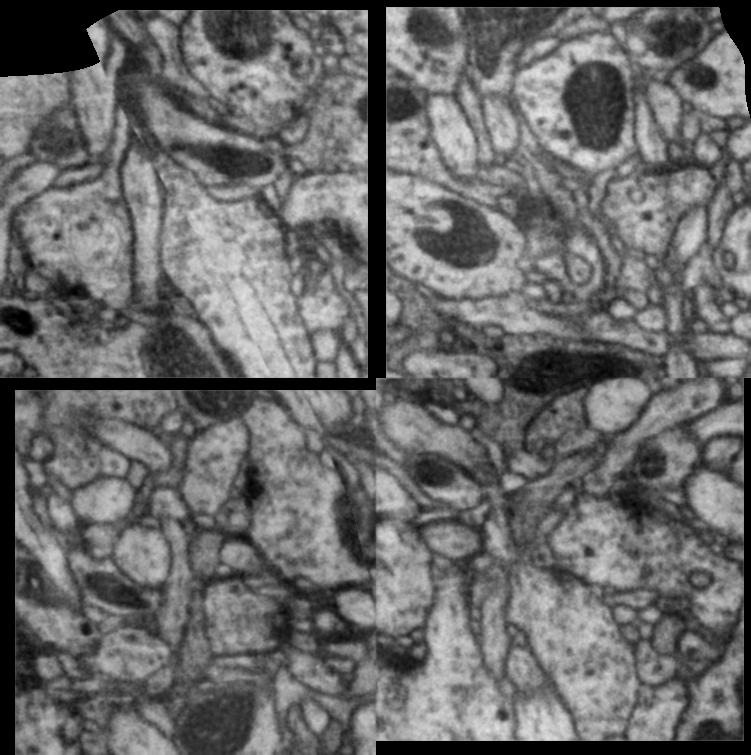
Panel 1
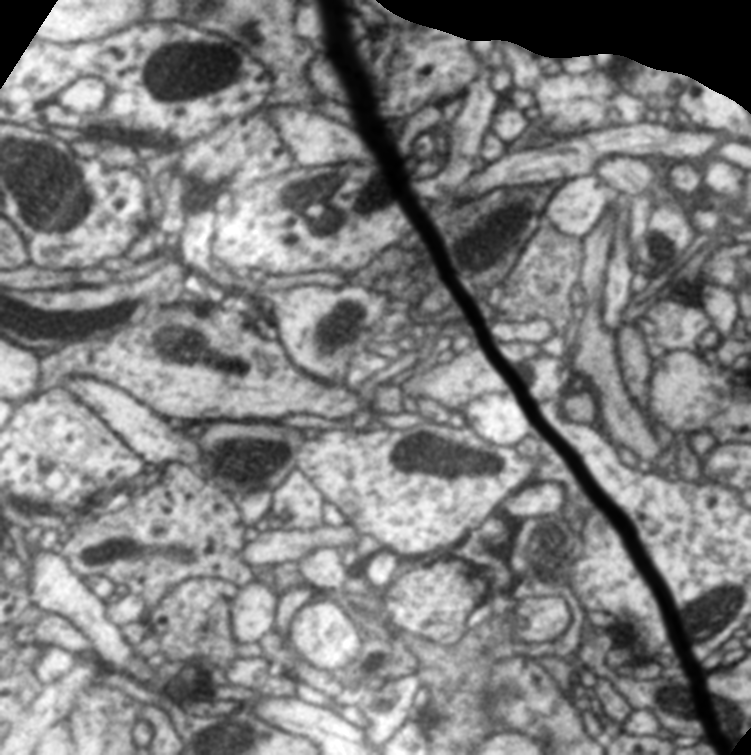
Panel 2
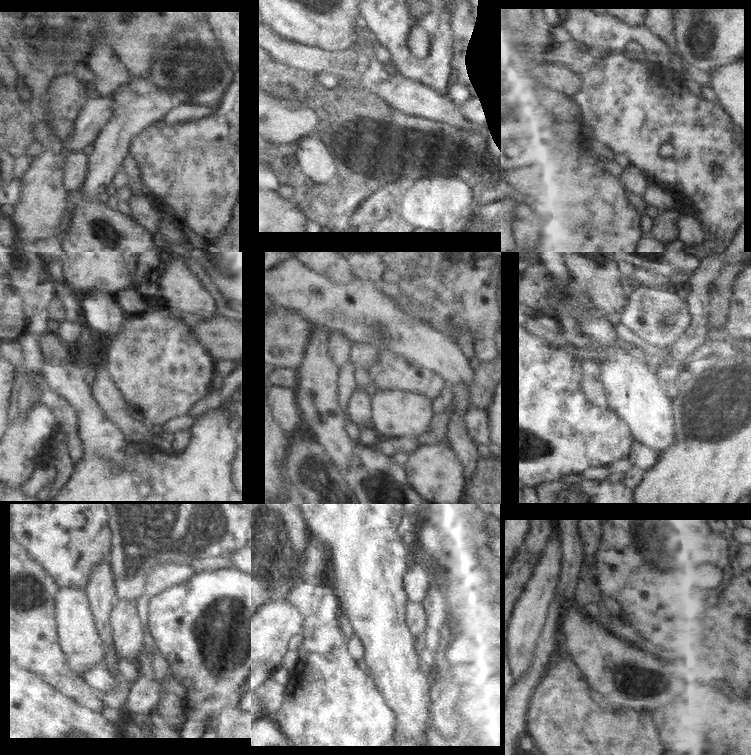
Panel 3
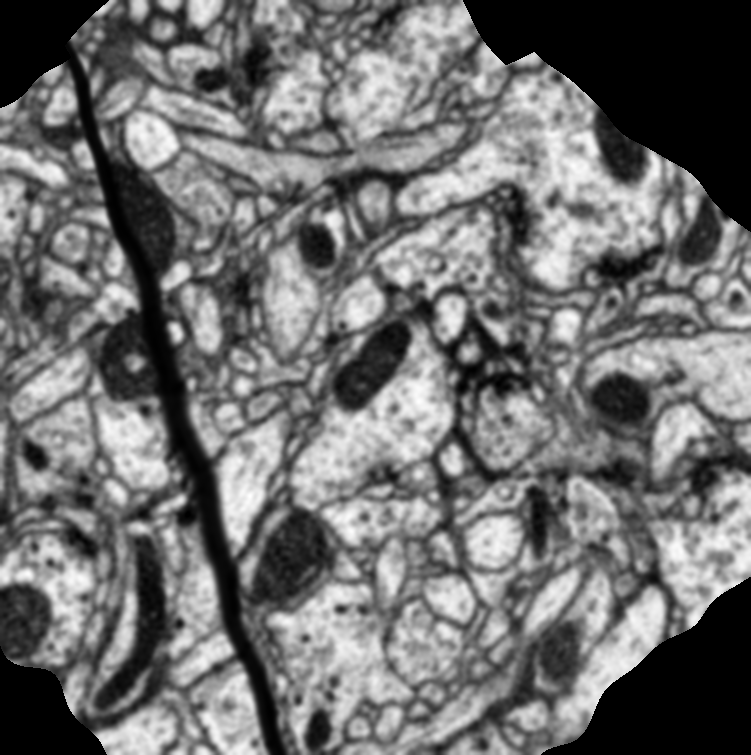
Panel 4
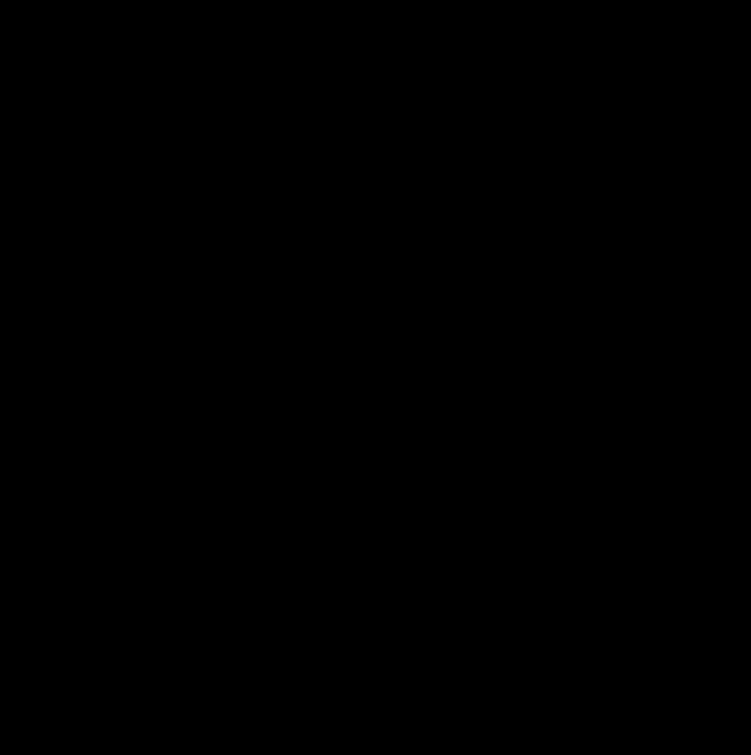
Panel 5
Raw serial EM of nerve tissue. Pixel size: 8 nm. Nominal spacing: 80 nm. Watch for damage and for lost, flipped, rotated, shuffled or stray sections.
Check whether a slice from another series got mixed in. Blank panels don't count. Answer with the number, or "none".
none

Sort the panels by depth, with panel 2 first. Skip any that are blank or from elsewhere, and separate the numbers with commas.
2, 4, 1, 3

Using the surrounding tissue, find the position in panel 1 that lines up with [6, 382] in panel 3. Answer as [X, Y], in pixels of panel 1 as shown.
[274, 691]

